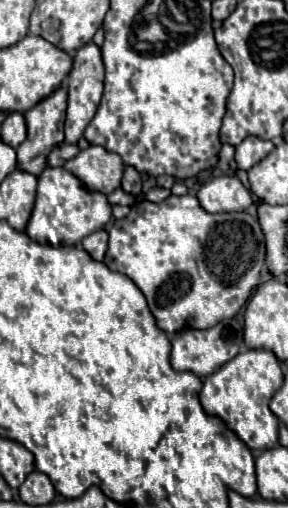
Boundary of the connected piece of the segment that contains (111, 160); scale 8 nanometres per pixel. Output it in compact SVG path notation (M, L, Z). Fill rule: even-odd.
M88 146L86 150L70 158L64 168L80 178L86 188L102 194L110 194L112 190L116 190L124 174L120 156L106 152L102 146Z

